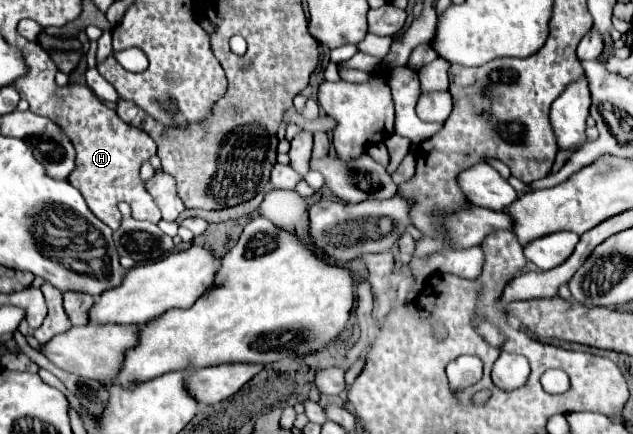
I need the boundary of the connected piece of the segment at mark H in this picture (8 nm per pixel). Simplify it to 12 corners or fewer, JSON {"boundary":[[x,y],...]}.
{"boundary":[[28,73],[16,89],[74,145],[68,181],[114,231],[162,213],[140,179],[152,137],[86,85]]}

